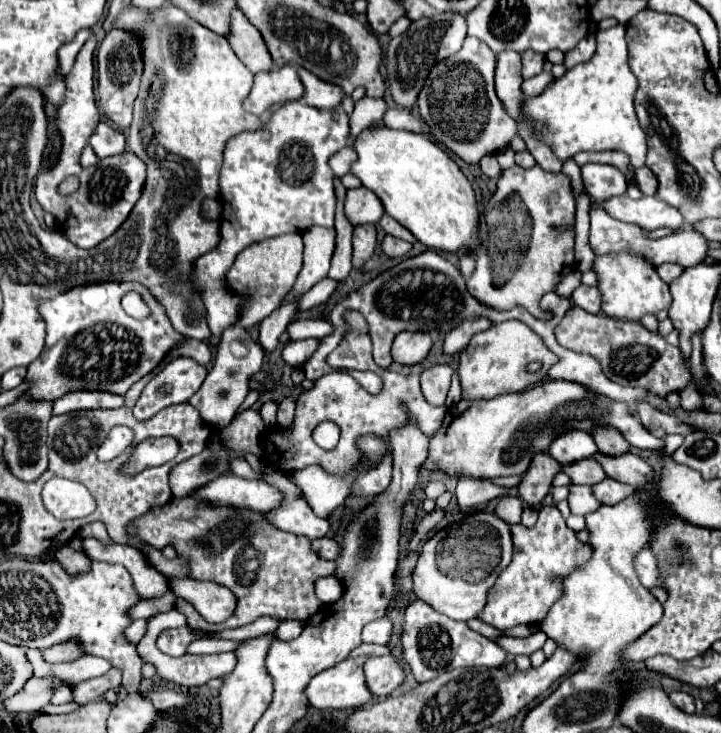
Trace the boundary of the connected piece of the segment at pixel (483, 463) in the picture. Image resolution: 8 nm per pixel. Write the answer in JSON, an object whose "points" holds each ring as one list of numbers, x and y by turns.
{"points":[[547,380,539,386,533,386,523,392,515,394,501,394,491,400,462,399,455,408,449,408,447,418,439,432,429,440,429,454,421,468,427,470,441,470,449,474,451,478,473,478,473,480,493,480,499,476,513,476,513,474,525,474,531,466,531,460,539,452,549,452,551,442,555,436,567,432,567,430,585,430,591,432,595,426,613,426,617,428,625,440,635,448,661,448,663,440,655,438,637,416,631,416,627,412,627,404,619,404,615,400,607,400,607,396,595,396,595,392,587,392,583,384,567,382,567,380]]}

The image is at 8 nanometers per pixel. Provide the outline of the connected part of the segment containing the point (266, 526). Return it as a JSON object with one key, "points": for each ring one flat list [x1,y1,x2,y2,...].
{"points":[[193,496,171,500,165,508,153,508,135,520,133,530,135,536,157,550,175,544,177,554,191,560,191,578,223,584,237,596,237,612,221,624,209,624,187,600,177,600,177,610,187,616,187,624,205,632,245,626,261,616,305,622,319,612,323,604,315,596,315,580,331,576,337,570,335,562,323,560,311,550,311,540,307,540,307,536,295,536,275,528,263,512,251,508,211,506]]}

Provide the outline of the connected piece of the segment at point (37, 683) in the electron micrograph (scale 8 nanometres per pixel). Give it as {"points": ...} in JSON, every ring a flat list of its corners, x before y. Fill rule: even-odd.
{"points":[[31,678,15,696,3,702,3,708,7,712,37,712,41,706,49,704,53,684,61,682,55,678]]}

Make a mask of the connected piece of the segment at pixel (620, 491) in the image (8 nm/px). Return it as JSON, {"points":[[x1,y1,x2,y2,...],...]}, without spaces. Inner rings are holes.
{"points":[[605,478,601,484,593,486,593,494,601,504,619,504,623,502,627,496,631,496,635,492,635,488,627,486,627,484,619,484,617,480]]}

